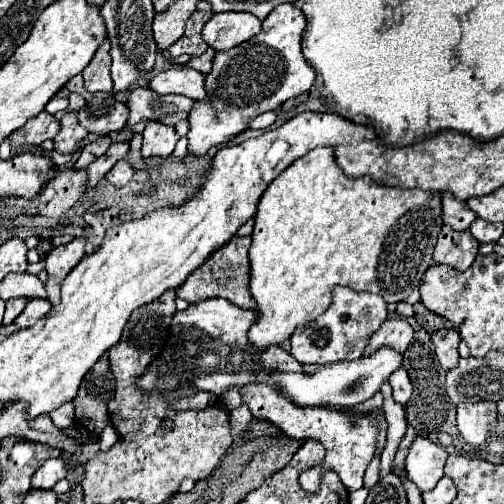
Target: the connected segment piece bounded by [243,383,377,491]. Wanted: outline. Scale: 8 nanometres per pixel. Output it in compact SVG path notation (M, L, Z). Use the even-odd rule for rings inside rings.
M253 383L253 385L245 385L243 389L247 391L247 407L254 417L275 423L279 429L283 429L285 435L289 435L293 439L299 439L299 441L317 439L327 449L327 457L325 457L323 465L313 467L299 477L301 487L305 491L319 489L323 469L335 471L349 491L357 491L363 487L363 475L365 475L367 465L373 459L375 435L377 435L377 429L375 429L375 423L371 421L371 415L361 415L359 421L353 425L349 421L349 415L335 411L335 409L295 407L295 403L291 403L291 399L283 399L283 395L275 395L275 389L271 389L271 385L267 385L267 383L257 383L257 385Z

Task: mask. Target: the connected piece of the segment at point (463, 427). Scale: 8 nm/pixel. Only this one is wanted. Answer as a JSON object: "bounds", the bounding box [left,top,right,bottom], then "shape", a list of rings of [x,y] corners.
{"bounds":[457,401,497,447],"shape":[[[483,401],[483,403],[461,403],[457,407],[457,427],[463,439],[479,447],[489,437],[489,423],[497,417],[497,403]]]}

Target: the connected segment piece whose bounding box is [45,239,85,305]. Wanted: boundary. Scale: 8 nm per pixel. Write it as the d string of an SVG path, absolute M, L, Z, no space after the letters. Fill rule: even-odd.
M73 239L67 245L55 247L47 255L47 273L49 279L45 283L51 305L57 305L61 301L61 283L69 275L69 271L85 257L85 239Z

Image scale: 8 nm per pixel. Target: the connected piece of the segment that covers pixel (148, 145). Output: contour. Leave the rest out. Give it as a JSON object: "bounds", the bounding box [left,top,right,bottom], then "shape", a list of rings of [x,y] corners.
{"bounds":[143,123,179,157],"shape":[[[147,123],[143,131],[143,157],[169,157],[179,141],[179,135],[173,127],[163,123]]]}

